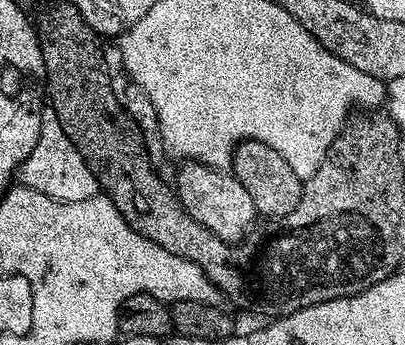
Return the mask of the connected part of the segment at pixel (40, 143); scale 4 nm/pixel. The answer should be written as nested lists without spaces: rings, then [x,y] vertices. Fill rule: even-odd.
[[[52,107],[42,110],[40,135],[32,153],[20,168],[20,179],[23,186],[36,189],[45,196],[66,203],[87,200],[88,197],[96,195],[100,189],[83,155],[72,145],[72,141],[69,141],[64,129],[61,128],[60,121],[56,120],[56,113]]]

